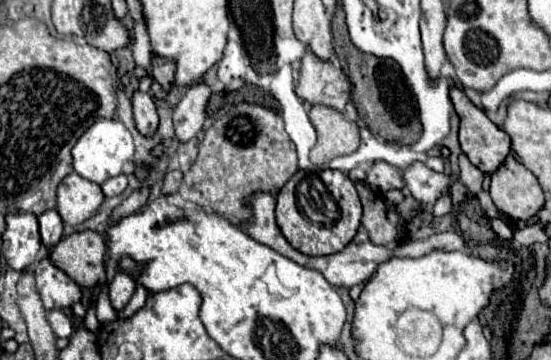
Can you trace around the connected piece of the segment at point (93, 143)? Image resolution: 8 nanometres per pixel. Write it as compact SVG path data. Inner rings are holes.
M99 118L77 140L77 144L71 150L71 156L77 174L101 184L105 182L105 178L121 174L123 164L133 158L133 136L119 118Z

